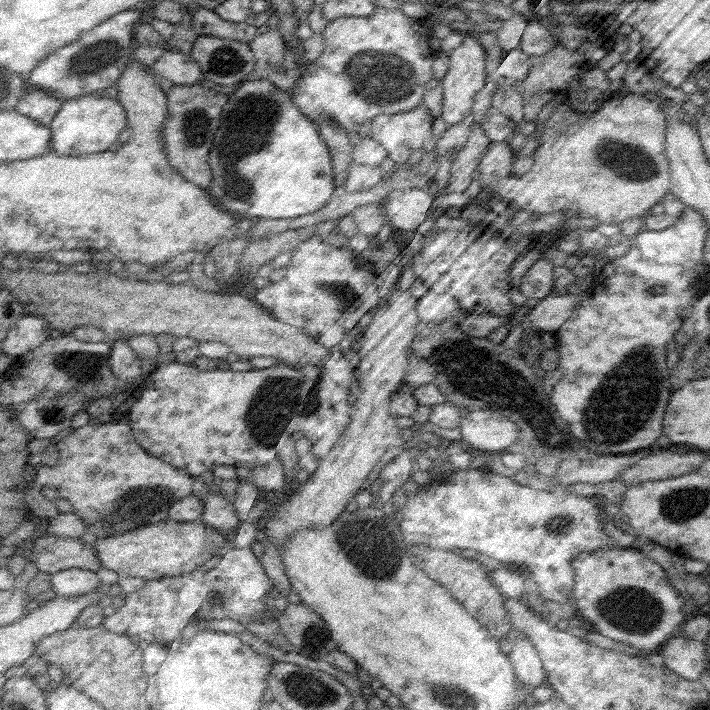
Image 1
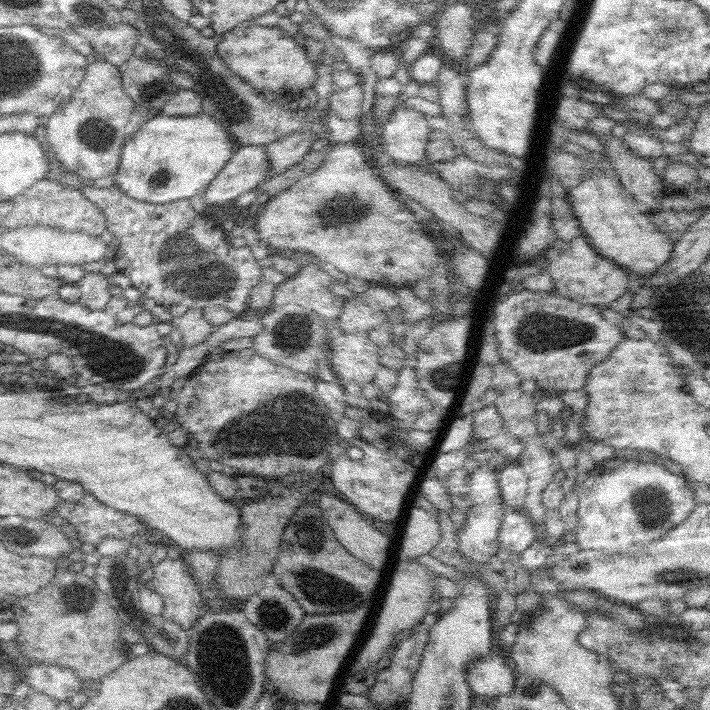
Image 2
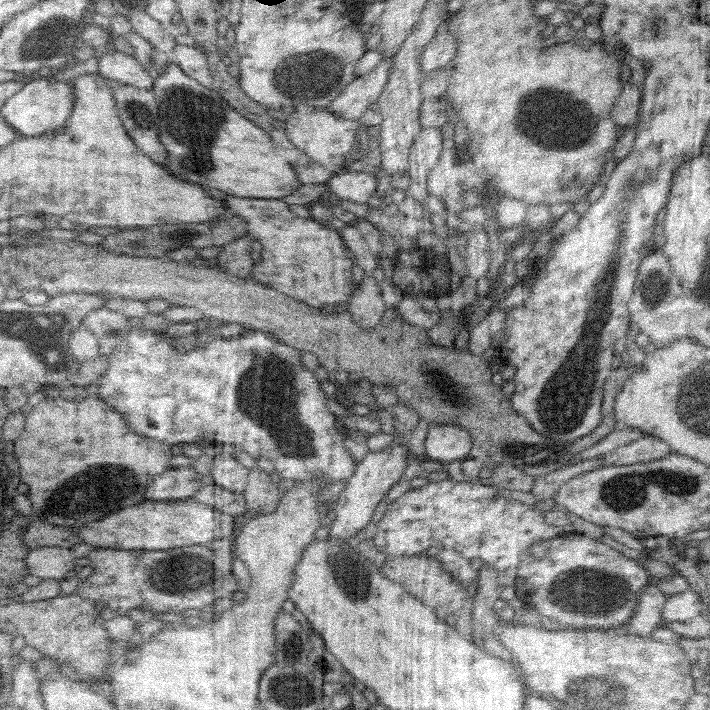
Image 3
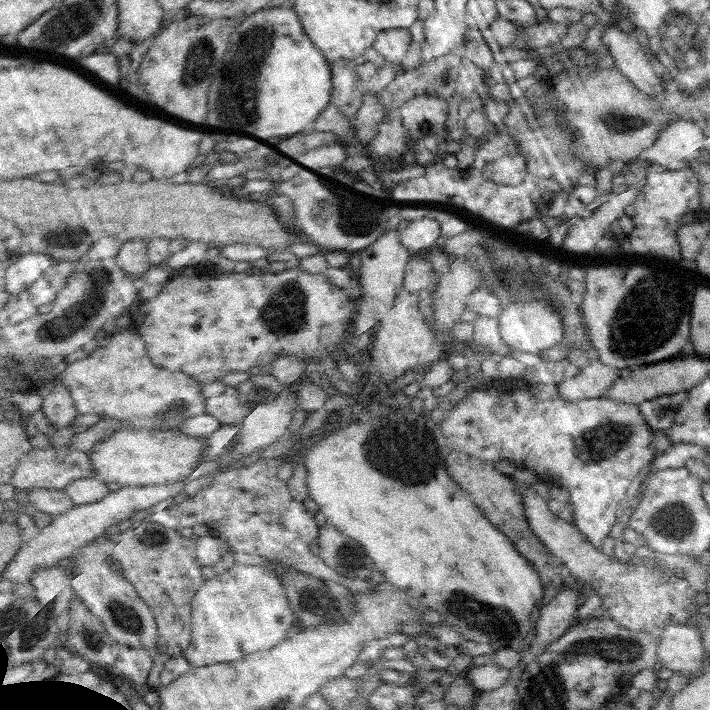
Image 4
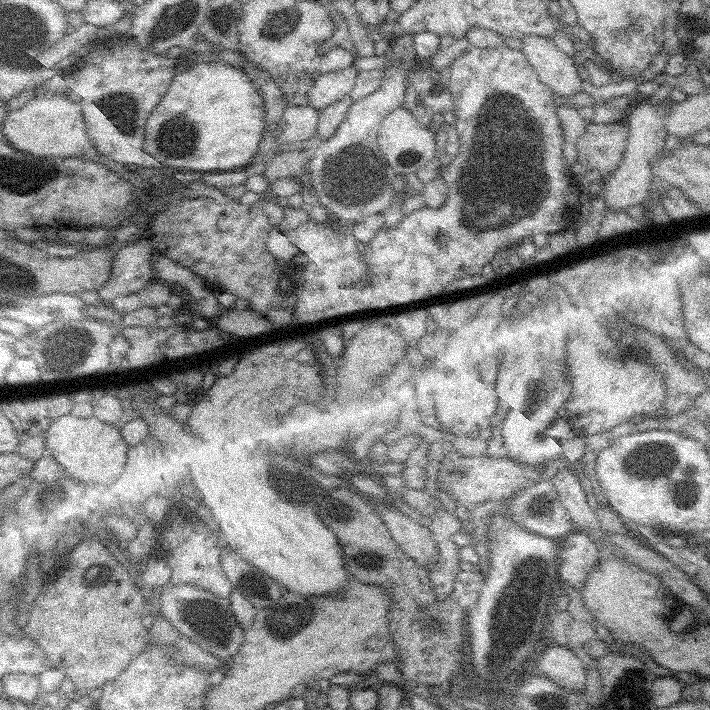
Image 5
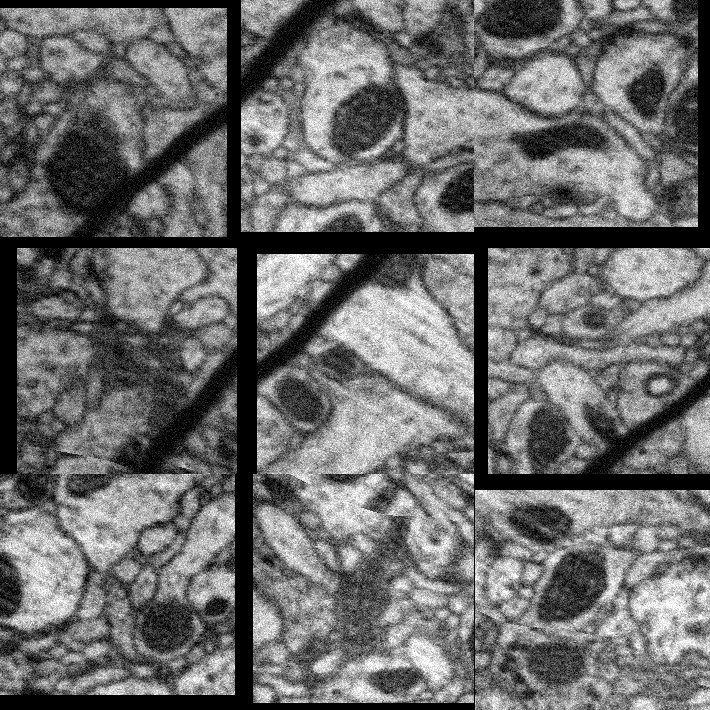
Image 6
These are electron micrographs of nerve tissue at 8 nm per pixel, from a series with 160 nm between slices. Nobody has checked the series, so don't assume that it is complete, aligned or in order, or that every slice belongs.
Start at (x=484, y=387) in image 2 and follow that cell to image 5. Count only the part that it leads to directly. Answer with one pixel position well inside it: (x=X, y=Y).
(x=478, y=332)

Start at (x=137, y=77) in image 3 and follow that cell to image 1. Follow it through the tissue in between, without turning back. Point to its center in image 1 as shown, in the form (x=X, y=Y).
(x=180, y=69)

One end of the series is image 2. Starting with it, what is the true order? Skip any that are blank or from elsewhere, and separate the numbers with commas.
2, 5, 6, 4, 1, 3

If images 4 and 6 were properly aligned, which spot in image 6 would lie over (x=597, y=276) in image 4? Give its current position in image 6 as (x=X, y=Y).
(x=311, y=79)

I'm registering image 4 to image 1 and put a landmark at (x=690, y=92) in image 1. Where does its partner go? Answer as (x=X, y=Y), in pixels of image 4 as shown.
(x=661, y=46)

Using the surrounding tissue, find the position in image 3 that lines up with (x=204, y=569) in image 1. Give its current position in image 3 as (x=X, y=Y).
(x=189, y=541)

